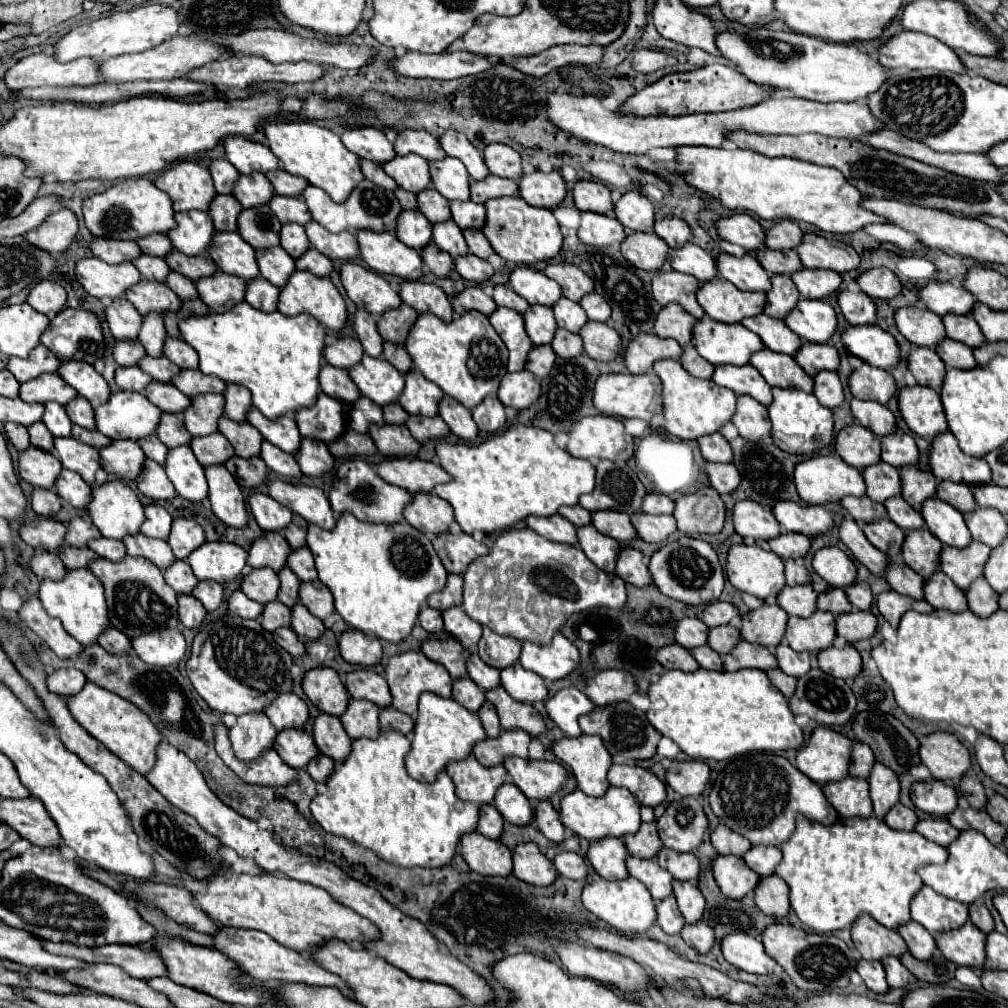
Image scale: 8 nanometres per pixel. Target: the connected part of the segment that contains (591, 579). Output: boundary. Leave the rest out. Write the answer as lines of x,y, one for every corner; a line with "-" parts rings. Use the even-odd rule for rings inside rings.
509,529
499,535
493,543
489,555
475,559
465,575
465,589
463,589
463,609
465,613
483,627
489,627
497,635
509,635
525,643
549,643
555,633
561,631
565,619
573,613
581,613
587,607
609,607
615,611
623,611
627,603
627,585
615,573
601,571
587,555
573,545
555,543
533,529

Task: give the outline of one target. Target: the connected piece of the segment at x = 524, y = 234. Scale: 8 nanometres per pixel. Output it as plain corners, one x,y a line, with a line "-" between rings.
499,197
489,199
485,203
487,209
487,225
483,233
487,235
491,247
501,255
505,261
531,265
537,261
549,261
559,255
563,245
563,235
559,231
559,223
549,209
533,207
525,203
521,197

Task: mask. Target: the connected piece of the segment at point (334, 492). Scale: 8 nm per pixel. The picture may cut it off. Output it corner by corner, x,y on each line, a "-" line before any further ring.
351,459
337,469
337,479
331,487
329,501
337,515
351,513
365,523
397,523
403,519
403,511
413,501
413,495
401,487
389,485
363,459

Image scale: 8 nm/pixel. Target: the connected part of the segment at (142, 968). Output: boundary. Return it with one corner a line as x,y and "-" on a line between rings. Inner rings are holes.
41,941
41,945
53,955
75,957
87,963
111,963
121,967
127,975
137,975
141,979
165,975
165,965
153,951
141,951
131,945
105,945
105,947
81,947
75,943
51,943

